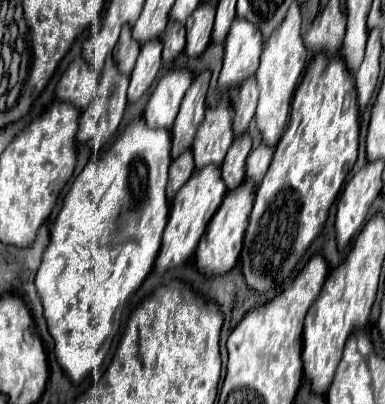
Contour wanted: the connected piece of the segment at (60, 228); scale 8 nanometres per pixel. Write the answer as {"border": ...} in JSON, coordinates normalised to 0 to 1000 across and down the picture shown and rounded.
{"border":[[[369,292],[343,297],[301,342],[291,366],[260,391],[260,401],[249,401],[249,446],[223,455],[197,455],[192,446],[130,569],[130,604],[114,624],[109,658],[88,698],[109,748],[125,822],[140,837],[145,891],[192,950],[203,950],[223,926],[265,901],[301,822],[312,817],[327,738],[364,713],[400,658],[442,525],[431,495],[442,401],[436,327],[390,322]]]}

